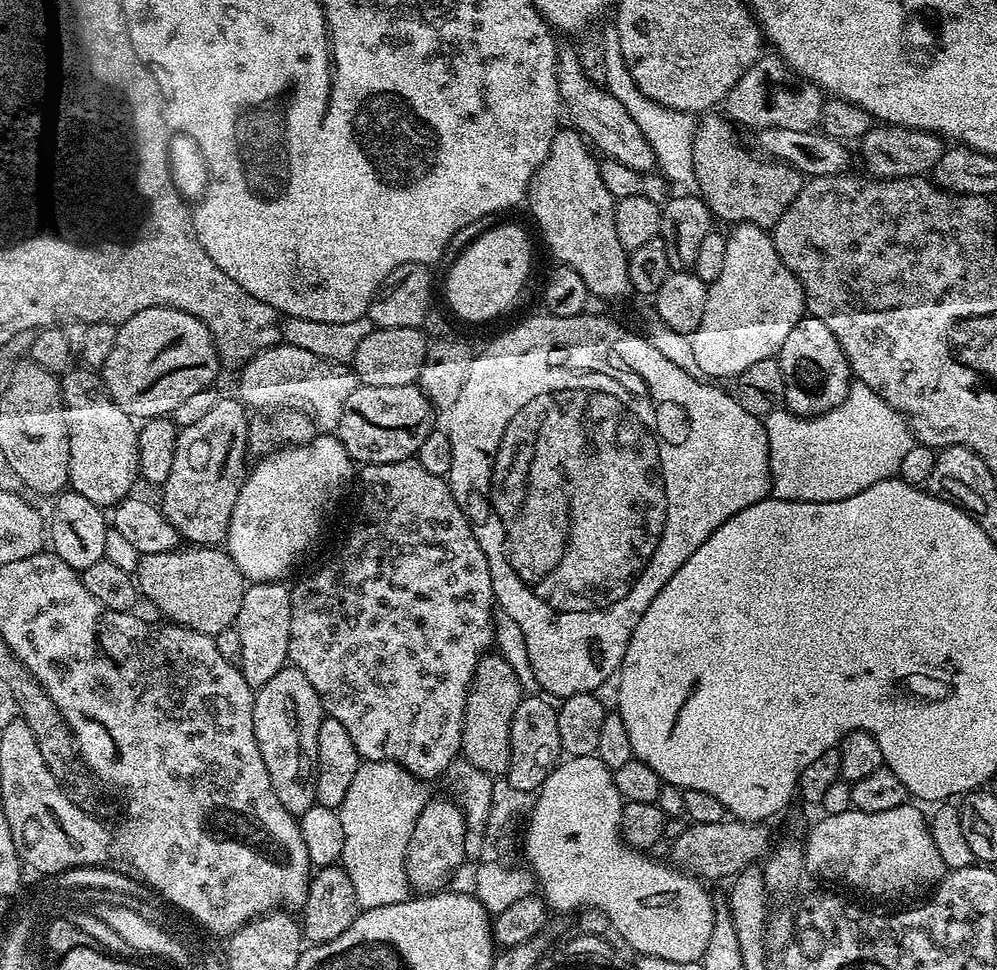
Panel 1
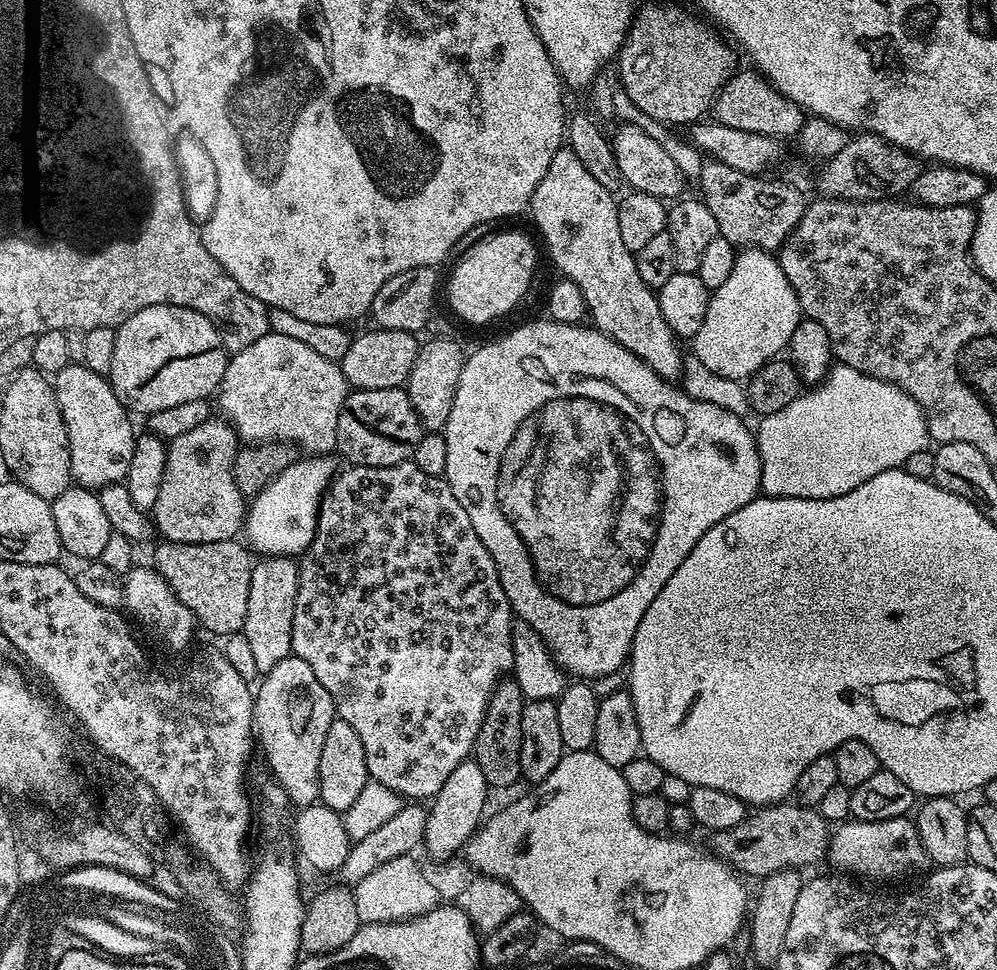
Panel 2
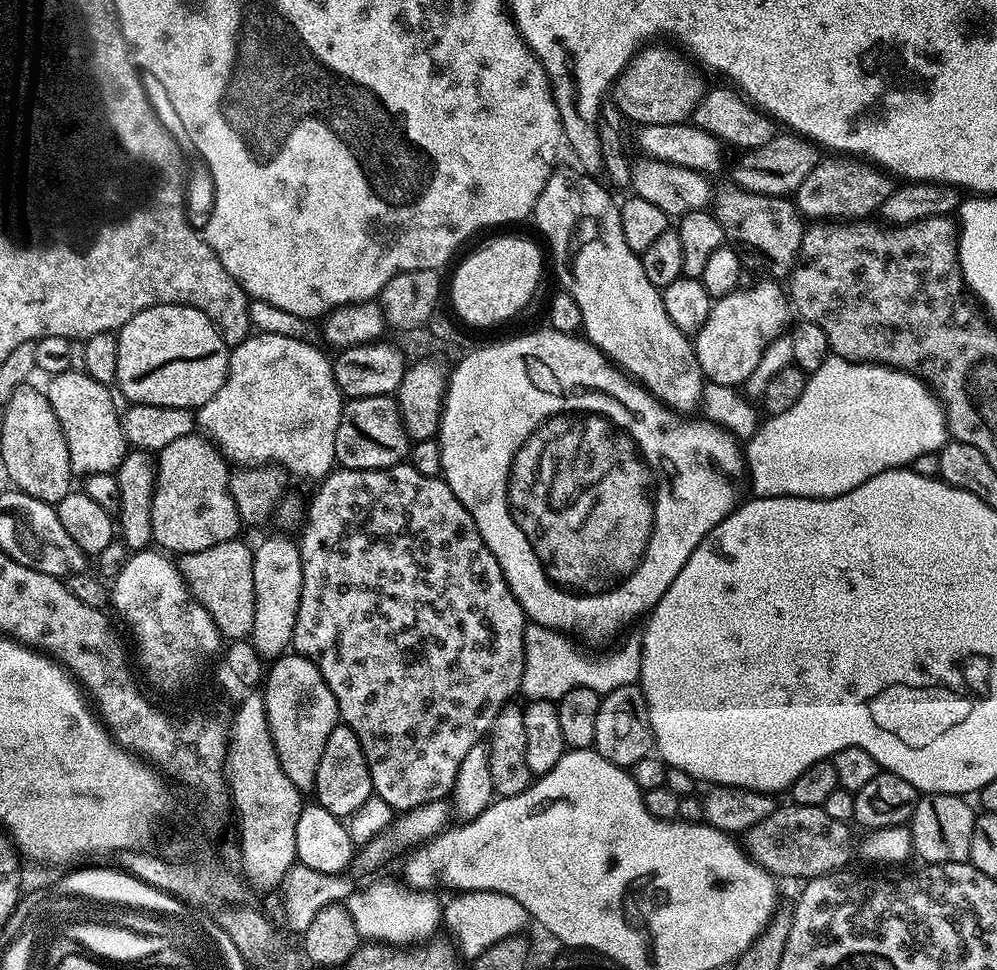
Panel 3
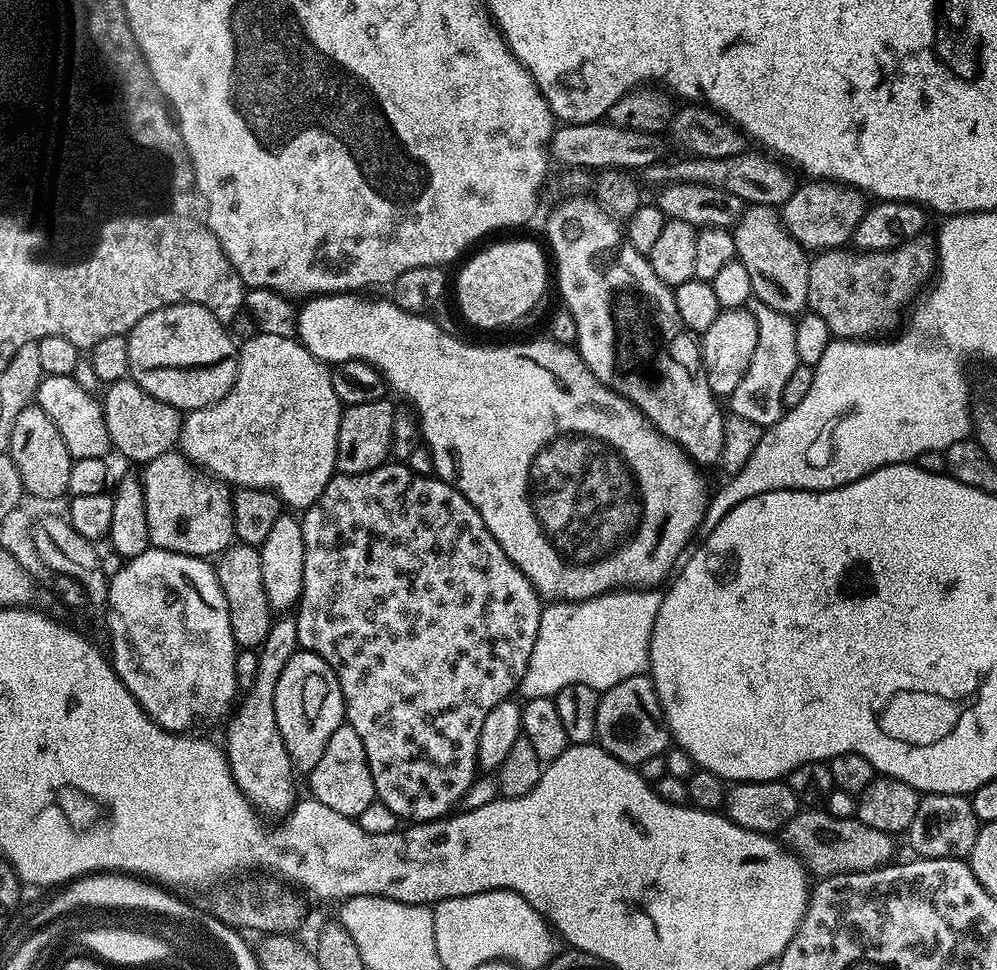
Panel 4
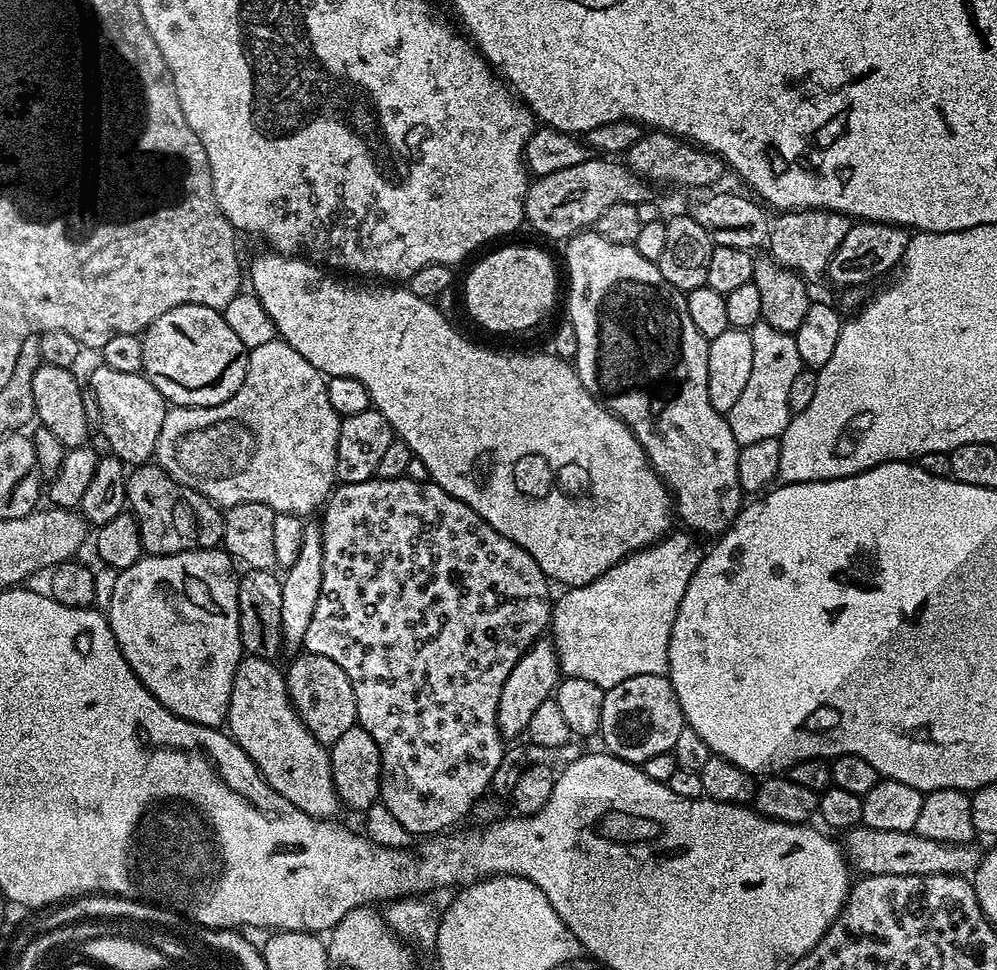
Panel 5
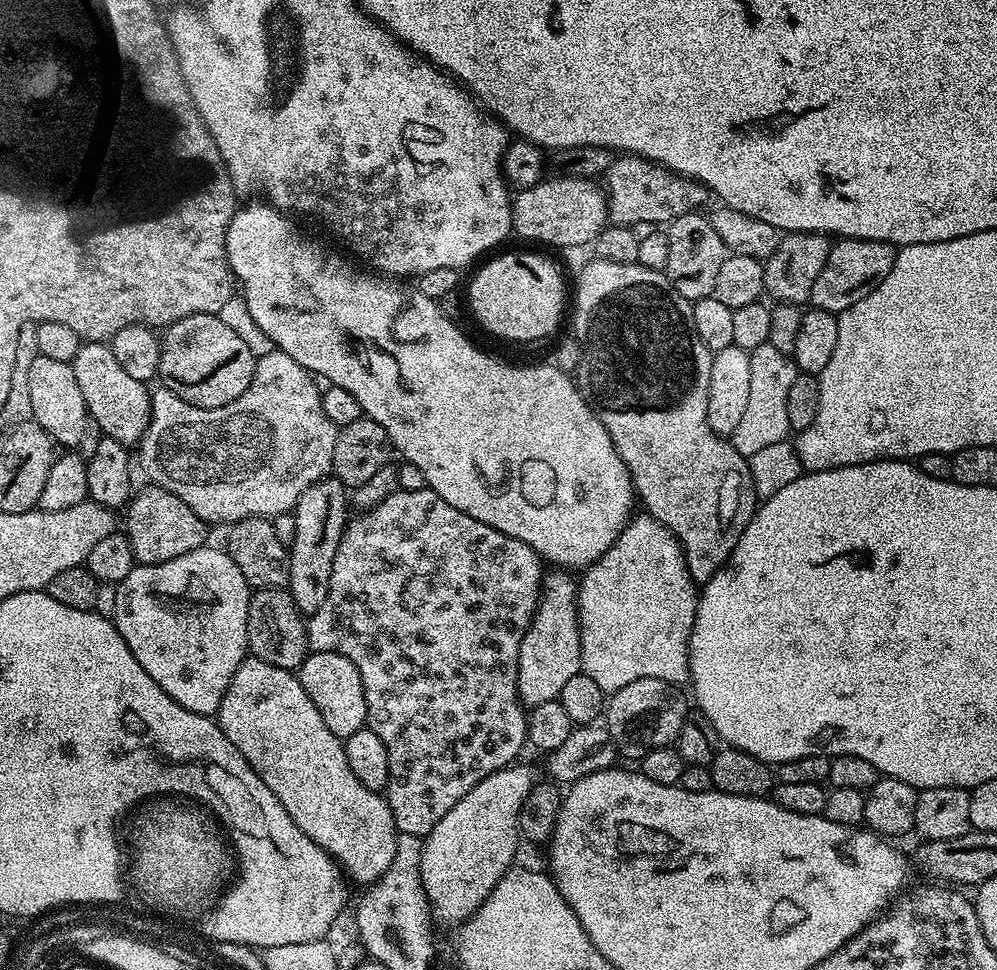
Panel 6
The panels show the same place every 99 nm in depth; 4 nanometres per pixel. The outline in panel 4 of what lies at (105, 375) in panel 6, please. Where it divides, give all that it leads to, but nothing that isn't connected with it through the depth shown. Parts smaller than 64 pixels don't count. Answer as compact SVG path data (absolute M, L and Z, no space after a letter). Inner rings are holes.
M131 378L116 380L103 390L104 417L112 448L120 451L126 459L133 460L137 466L143 466L179 445L181 409L146 394L146 390L142 390L142 386L135 384Z

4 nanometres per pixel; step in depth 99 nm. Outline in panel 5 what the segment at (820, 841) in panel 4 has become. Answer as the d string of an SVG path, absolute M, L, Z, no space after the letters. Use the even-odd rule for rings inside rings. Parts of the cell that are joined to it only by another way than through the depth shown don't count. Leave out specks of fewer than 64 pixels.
M857 826L847 829L843 833L842 847L844 855L851 867L860 871L864 876L877 876L878 874L906 874L907 876L925 876L926 874L950 874L951 876L971 877L980 865L981 849L976 849L975 843L947 844L946 842L934 842L930 838L922 838L915 832L903 832L902 830L874 830Z

